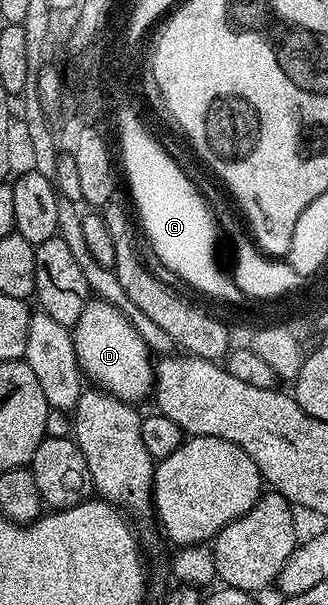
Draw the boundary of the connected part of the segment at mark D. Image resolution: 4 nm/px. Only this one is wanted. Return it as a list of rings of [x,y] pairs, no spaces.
[[[91,299],[86,302],[80,319],[72,326],[78,367],[95,386],[105,389],[121,401],[138,403],[141,397],[149,398],[154,388],[155,362],[152,352],[141,339],[129,319],[108,302]]]

